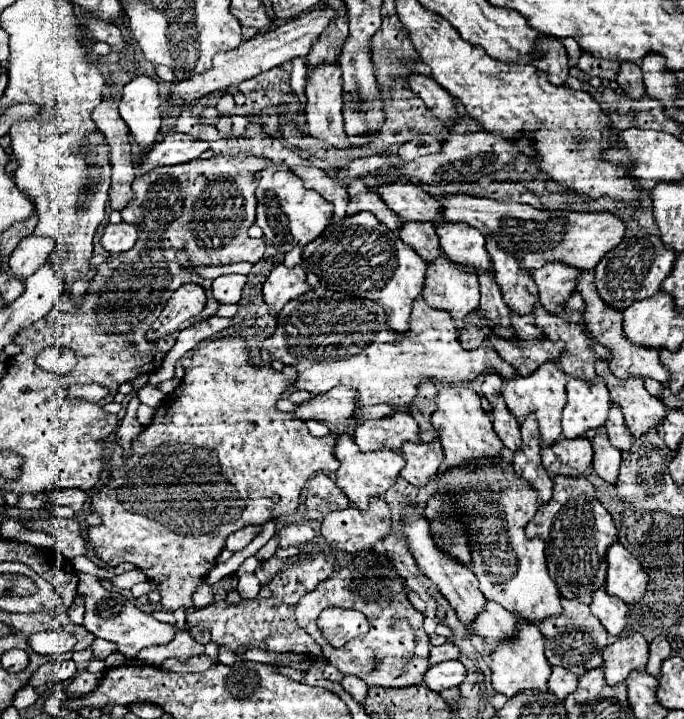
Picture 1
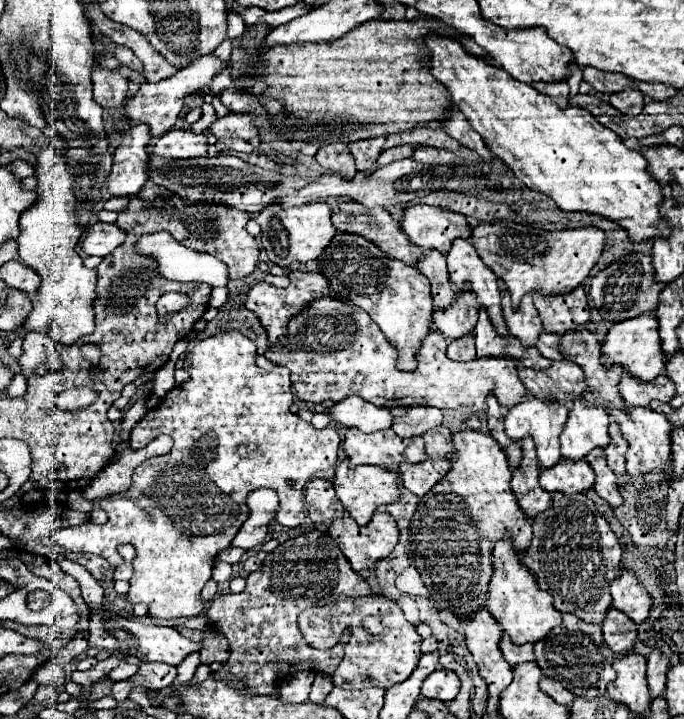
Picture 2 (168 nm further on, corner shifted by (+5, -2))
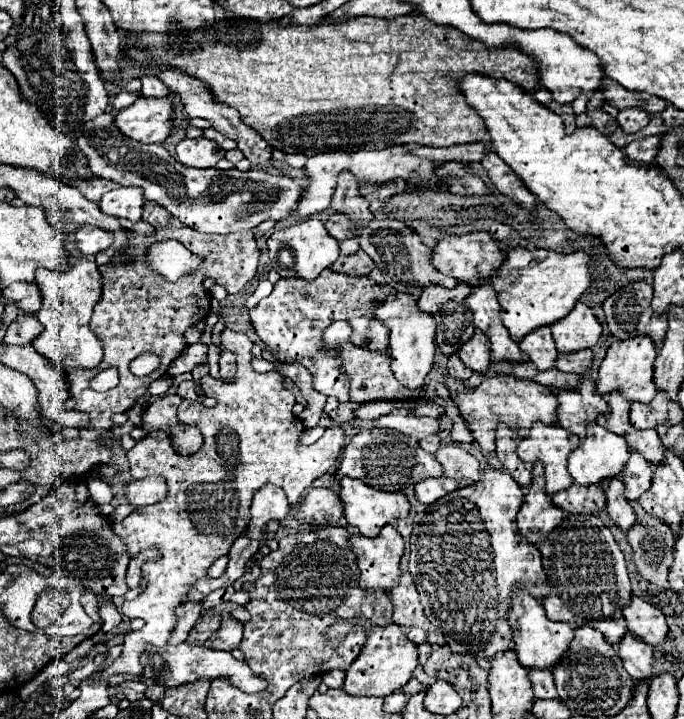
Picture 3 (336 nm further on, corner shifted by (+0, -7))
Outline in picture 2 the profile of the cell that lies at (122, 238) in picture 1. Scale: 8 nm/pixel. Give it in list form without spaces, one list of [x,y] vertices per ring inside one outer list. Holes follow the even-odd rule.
[[[97,221],[85,233],[83,251],[85,251],[85,255],[105,257],[105,255],[113,253],[115,247],[121,245],[121,241],[125,241],[125,231],[121,231],[117,225]]]

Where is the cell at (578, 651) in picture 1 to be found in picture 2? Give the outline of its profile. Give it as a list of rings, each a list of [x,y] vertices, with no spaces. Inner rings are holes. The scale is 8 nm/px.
[[[563,613],[561,627],[553,629],[545,639],[535,643],[535,657],[543,675],[563,683],[575,697],[595,699],[603,695],[607,685],[617,677],[613,669],[615,653],[605,645],[601,627],[595,623],[585,623],[571,613]]]

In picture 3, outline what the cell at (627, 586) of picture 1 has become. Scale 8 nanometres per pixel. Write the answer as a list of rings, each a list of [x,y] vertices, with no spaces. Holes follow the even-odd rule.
[[[632,596],[622,614],[628,622],[628,630],[638,634],[638,638],[642,638],[650,646],[658,646],[668,634],[668,624],[660,608],[638,596]]]

